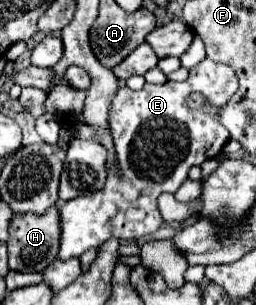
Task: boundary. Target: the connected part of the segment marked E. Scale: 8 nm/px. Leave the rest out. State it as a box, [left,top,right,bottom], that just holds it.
[59,59,238,259]

